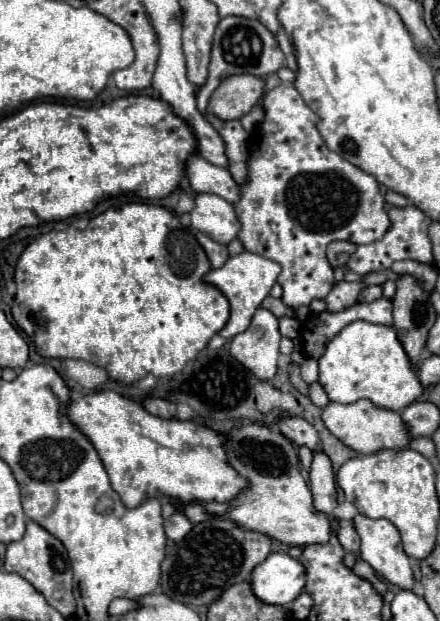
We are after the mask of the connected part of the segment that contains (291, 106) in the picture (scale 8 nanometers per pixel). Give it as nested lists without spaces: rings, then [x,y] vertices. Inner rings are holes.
[[[276,86],[274,90],[266,92],[262,106],[266,110],[264,122],[252,134],[250,140],[250,174],[246,184],[242,186],[242,196],[238,204],[234,204],[236,214],[240,218],[240,232],[238,240],[244,244],[248,252],[260,254],[270,258],[282,266],[278,276],[278,284],[282,286],[282,302],[290,308],[298,308],[310,304],[312,298],[326,298],[330,288],[334,286],[332,266],[328,266],[326,246],[332,240],[352,240],[354,244],[370,244],[380,240],[392,226],[388,218],[388,210],[384,208],[384,196],[380,194],[380,186],[374,176],[362,172],[360,168],[352,166],[350,162],[342,160],[336,152],[324,146],[320,132],[316,130],[318,118],[314,112],[304,104],[302,96],[294,86]],[[372,212],[372,224],[364,222],[358,224],[360,216]]]

